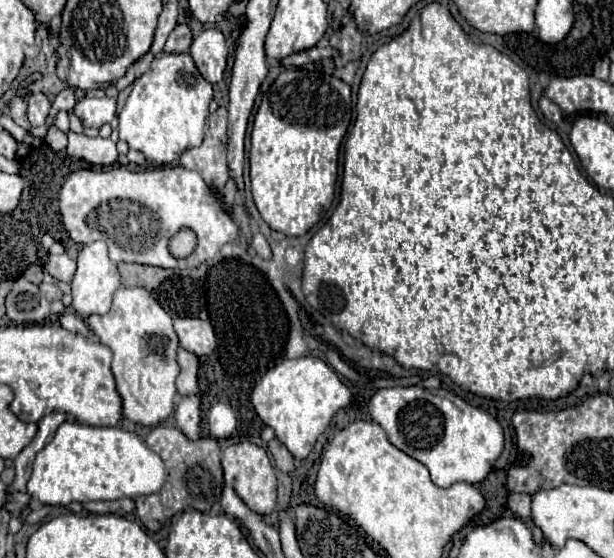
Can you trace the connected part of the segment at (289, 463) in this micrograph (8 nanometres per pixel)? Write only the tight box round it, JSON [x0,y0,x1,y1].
[268,439,294,473]

